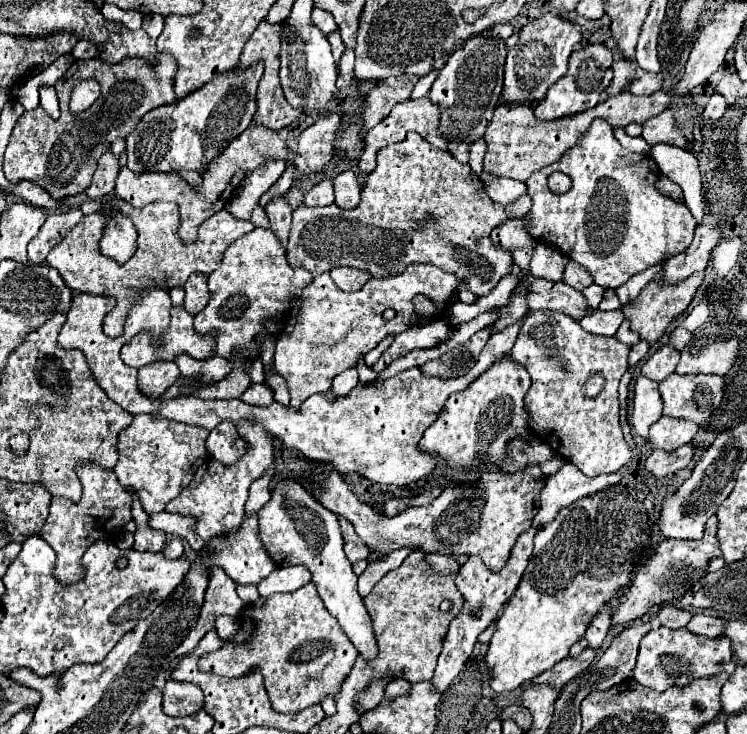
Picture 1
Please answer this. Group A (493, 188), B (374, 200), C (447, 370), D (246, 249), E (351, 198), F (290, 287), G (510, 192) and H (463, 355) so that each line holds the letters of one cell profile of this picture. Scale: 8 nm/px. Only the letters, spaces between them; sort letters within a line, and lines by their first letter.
A G
B
C H
D F
E

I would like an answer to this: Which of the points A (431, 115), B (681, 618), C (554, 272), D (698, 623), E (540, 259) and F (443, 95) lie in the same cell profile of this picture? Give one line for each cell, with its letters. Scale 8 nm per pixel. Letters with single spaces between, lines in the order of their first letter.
A
B
C E
D
F

